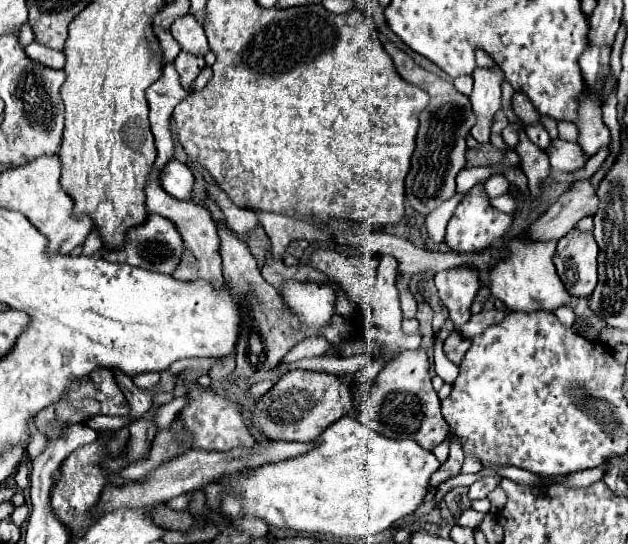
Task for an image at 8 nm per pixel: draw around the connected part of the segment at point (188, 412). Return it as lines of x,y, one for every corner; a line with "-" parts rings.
191,389
189,397
191,397
191,403
181,411
181,417
183,417
187,431
193,433
195,449
233,449
237,445
255,443
255,437
249,433
249,427
243,421
237,403
213,391
201,391
201,389

